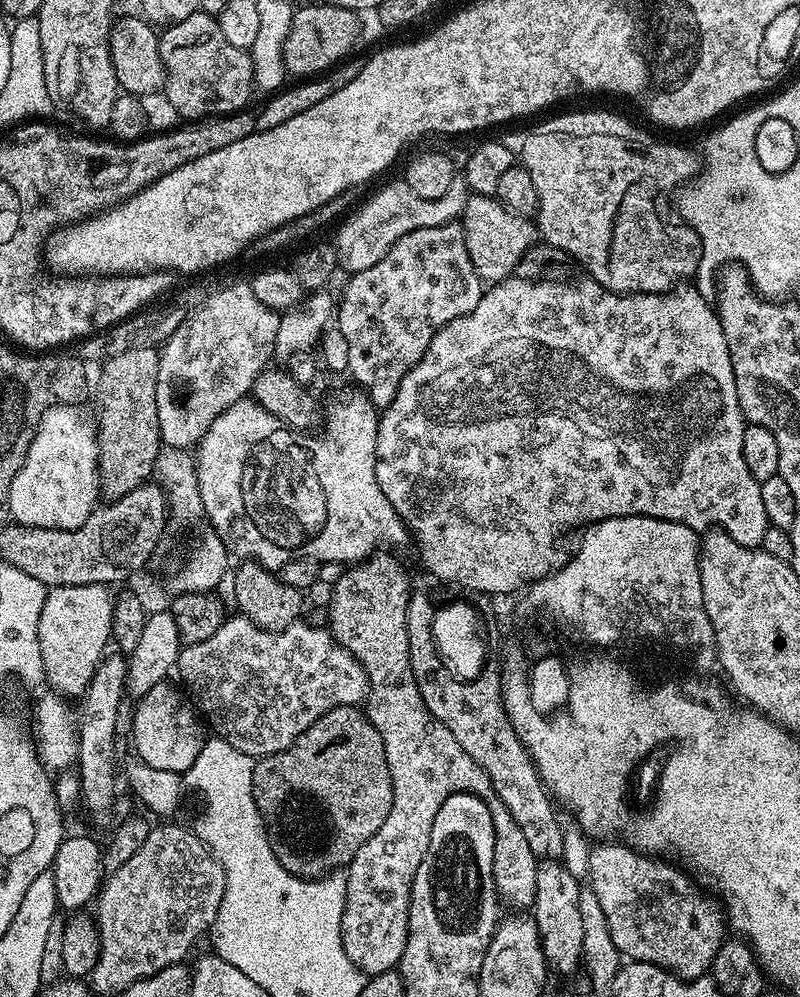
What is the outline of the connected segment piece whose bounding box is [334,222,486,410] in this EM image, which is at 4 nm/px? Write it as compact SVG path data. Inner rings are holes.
M459 223L426 226L422 230L402 234L402 238L386 250L386 256L380 262L374 262L374 266L361 272L351 273L348 284L342 289L344 301L339 301L334 320L342 334L346 334L346 342L350 346L347 375L360 383L359 391L377 409L387 408L390 402L394 402L394 394L398 394L402 378L424 357L438 330L454 322L454 318L470 314L485 291L480 275L474 270L474 262L470 262L464 229Z

